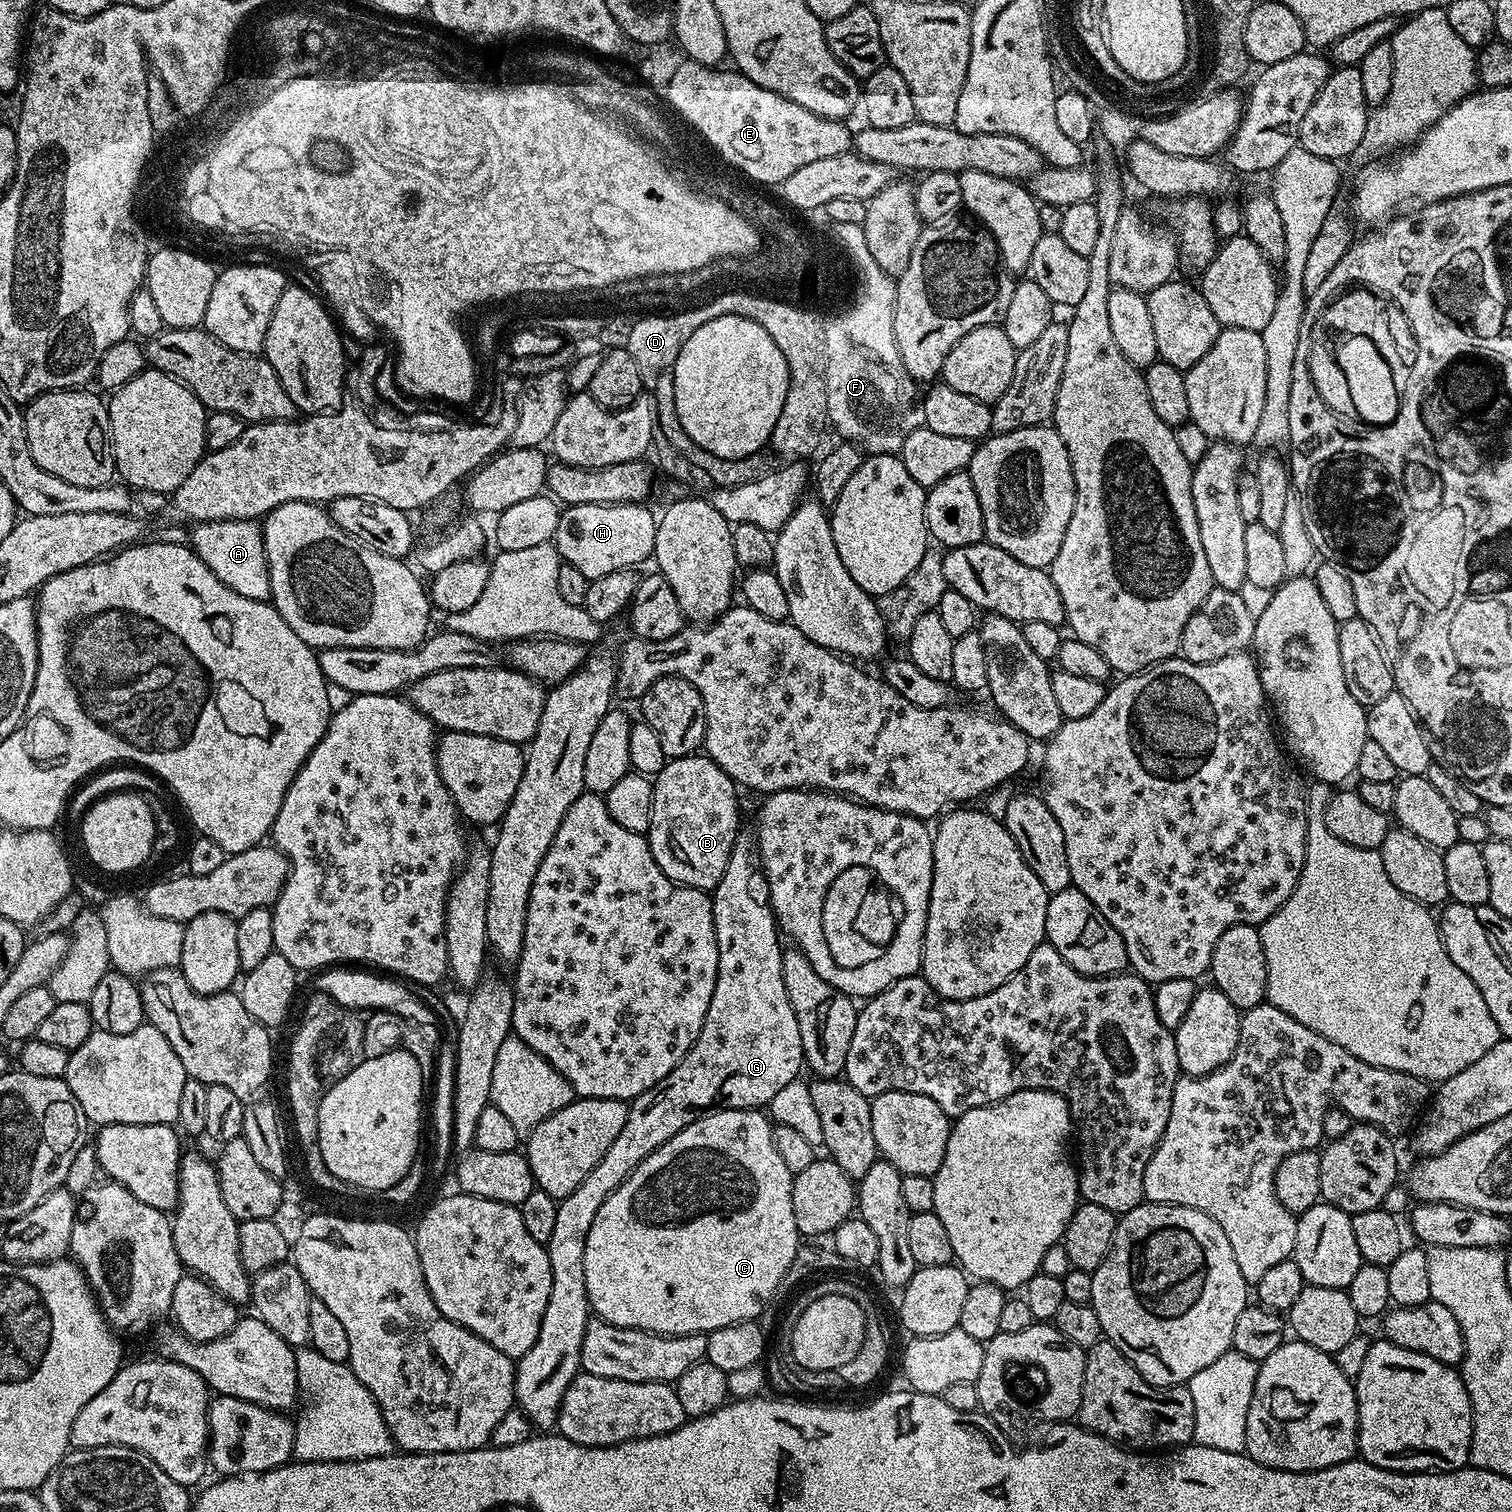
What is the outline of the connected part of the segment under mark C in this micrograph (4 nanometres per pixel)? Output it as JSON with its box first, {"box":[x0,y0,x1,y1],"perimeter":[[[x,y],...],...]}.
{"box":[584,1108,802,1336],"perimeter":[[[722,1108],[699,1116],[693,1124],[686,1126],[682,1130],[678,1130],[678,1134],[674,1134],[674,1138],[662,1142],[662,1146],[658,1146],[658,1150],[654,1150],[654,1154],[650,1154],[646,1157],[646,1159],[630,1173],[626,1178],[626,1182],[622,1182],[622,1186],[618,1186],[618,1190],[614,1190],[614,1194],[610,1194],[610,1198],[606,1198],[606,1202],[602,1202],[602,1207],[598,1209],[598,1214],[594,1214],[594,1222],[590,1225],[590,1234],[586,1234],[586,1254],[584,1255],[584,1261],[586,1262],[586,1290],[588,1291],[588,1301],[591,1304],[591,1311],[595,1313],[599,1319],[606,1321],[607,1324],[613,1324],[614,1326],[633,1328],[634,1330],[642,1330],[643,1332],[653,1332],[656,1336],[689,1336],[690,1334],[698,1334],[699,1332],[707,1334],[714,1330],[722,1330],[722,1326],[730,1326],[738,1322],[746,1322],[747,1320],[760,1318],[760,1315],[764,1312],[764,1307],[769,1307],[769,1305],[772,1304],[774,1290],[778,1290],[778,1282],[782,1282],[782,1274],[786,1274],[786,1270],[790,1270],[790,1262],[794,1262],[796,1249],[799,1248],[802,1243],[800,1231],[794,1222],[794,1202],[792,1201],[792,1178],[794,1174],[786,1166],[786,1162],[782,1162],[782,1154],[778,1154],[778,1150],[774,1146],[773,1127],[773,1121],[769,1119],[763,1111],[754,1108]]]}

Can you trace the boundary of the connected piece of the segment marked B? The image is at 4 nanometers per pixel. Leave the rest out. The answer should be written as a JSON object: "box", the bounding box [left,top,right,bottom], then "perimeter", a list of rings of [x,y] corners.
{"box":[646,754,740,890],"perimeter":[[[693,754],[691,756],[683,756],[677,760],[668,760],[665,763],[664,769],[652,780],[654,806],[652,807],[652,821],[648,827],[646,839],[650,850],[654,854],[654,862],[658,862],[660,869],[672,880],[676,881],[676,883],[683,884],[686,888],[711,890],[715,888],[716,884],[722,878],[722,874],[726,874],[726,862],[730,862],[732,847],[736,844],[736,837],[738,835],[736,823],[740,820],[740,804],[736,801],[736,792],[738,793],[736,781],[731,780],[707,754]]]}

